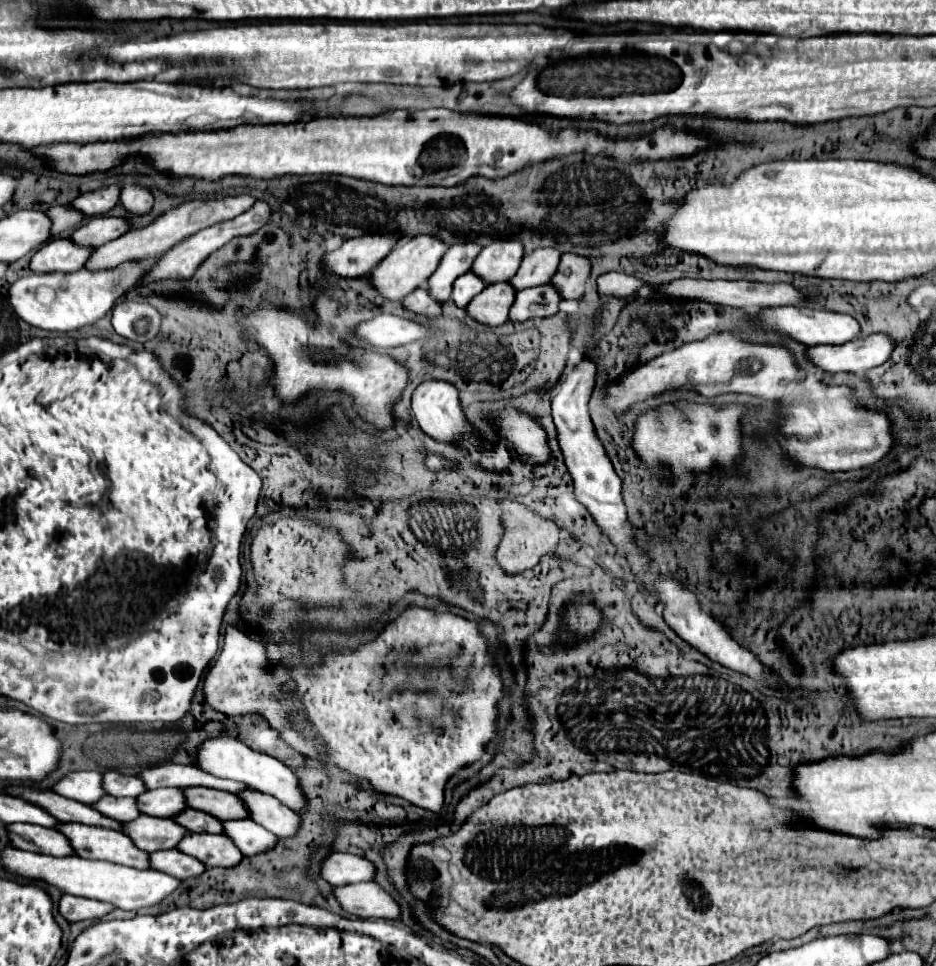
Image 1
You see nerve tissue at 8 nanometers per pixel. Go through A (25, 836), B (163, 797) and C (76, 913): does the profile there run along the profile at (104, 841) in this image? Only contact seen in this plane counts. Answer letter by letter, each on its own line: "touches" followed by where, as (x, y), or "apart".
A: touches (67, 839)
B: apart
C: apart

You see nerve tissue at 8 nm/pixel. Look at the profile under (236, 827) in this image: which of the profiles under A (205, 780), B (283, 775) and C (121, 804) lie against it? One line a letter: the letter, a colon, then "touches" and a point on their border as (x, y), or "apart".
A: apart
B: apart
C: apart

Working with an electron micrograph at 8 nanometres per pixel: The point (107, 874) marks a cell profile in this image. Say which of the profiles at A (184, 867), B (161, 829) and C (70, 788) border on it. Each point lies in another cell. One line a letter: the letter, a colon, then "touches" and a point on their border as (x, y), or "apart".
A: touches (166, 873)
B: apart
C: apart

